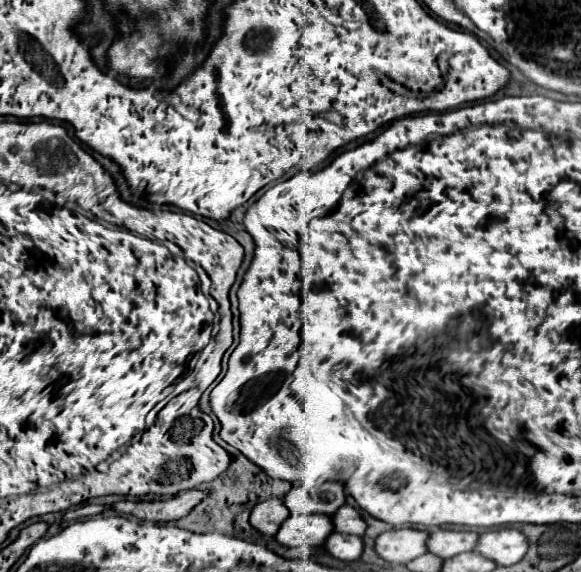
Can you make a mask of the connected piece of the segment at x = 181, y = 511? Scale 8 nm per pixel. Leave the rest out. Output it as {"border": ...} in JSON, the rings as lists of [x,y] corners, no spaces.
{"border":[[[192,489],[184,491],[170,499],[158,499],[158,501],[122,501],[116,505],[122,513],[132,513],[138,519],[144,521],[156,521],[156,523],[168,523],[174,519],[180,519],[188,515],[200,501],[208,497],[208,491]]]}

